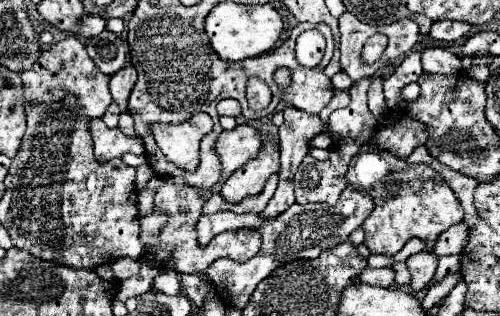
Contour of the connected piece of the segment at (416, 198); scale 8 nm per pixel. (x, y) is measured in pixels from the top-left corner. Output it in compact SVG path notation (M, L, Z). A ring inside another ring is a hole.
M362 147L362 151L352 157L344 179L350 187L370 195L374 201L374 211L362 225L366 233L364 245L370 249L370 253L396 255L412 237L424 239L428 241L428 247L432 247L432 241L438 237L438 233L462 221L464 211L460 209L454 191L440 179L440 175L432 171L428 165L420 165L420 167L416 165L416 169L420 171L418 173L408 171L406 161L398 159L388 151L378 151L378 149L368 151L366 147Z

